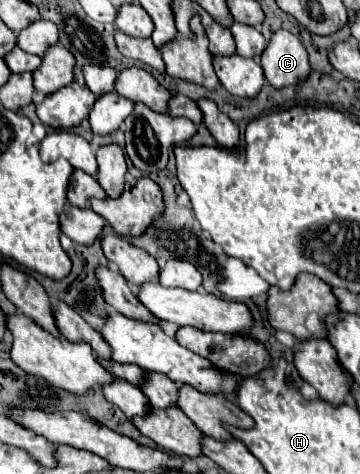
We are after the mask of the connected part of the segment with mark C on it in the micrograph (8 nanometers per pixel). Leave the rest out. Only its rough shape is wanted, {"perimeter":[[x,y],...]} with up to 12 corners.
{"perimeter":[[274,32],[262,54],[266,80],[278,90],[312,72],[296,36]]}

